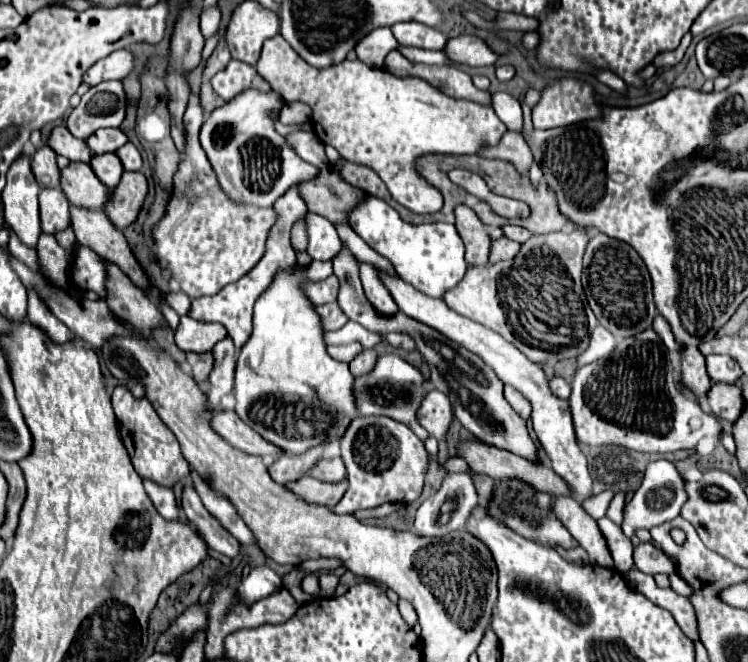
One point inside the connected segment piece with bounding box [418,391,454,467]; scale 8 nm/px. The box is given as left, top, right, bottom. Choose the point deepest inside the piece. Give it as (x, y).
(436, 415)

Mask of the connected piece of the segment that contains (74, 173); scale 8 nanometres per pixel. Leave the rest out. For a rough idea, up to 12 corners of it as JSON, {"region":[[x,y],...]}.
{"region":[[86,163],[60,171],[60,185],[72,205],[102,209],[108,189]]}

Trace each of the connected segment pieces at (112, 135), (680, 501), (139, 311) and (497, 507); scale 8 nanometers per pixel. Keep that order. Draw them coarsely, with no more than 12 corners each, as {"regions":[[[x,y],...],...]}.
{"regions":[[[98,129],[86,145],[92,153],[120,149],[128,137],[120,129]],[[670,461],[648,465],[624,505],[623,533],[680,513],[684,479]],[[114,263],[106,265],[106,303],[150,333],[162,323],[152,299]],[[498,479],[484,509],[500,525],[548,547],[578,547],[554,517],[554,497]]]}

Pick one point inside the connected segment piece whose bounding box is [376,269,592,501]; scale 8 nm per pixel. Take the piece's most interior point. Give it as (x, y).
(553, 426)

